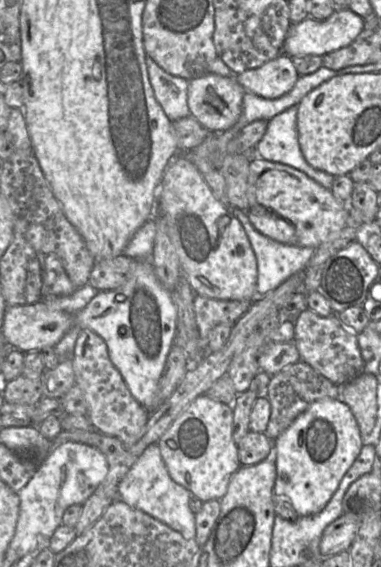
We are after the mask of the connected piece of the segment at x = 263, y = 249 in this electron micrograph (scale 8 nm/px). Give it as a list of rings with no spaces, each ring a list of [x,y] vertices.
[[[230,206],[229,208],[231,213],[240,221],[244,227],[257,258],[257,297],[264,296],[267,293],[275,290],[292,275],[300,272],[305,273],[309,261],[316,252],[315,248],[277,242],[259,232],[249,220],[247,212],[236,207]]]

